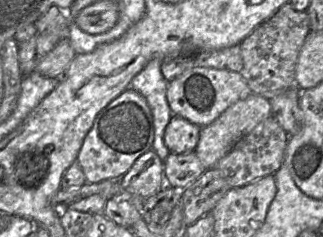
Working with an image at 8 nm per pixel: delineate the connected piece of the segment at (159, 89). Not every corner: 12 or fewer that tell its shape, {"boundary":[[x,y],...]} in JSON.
{"boundary":[[154,58],[132,79],[153,116],[151,150],[164,162],[164,133],[172,119],[162,60]]}

